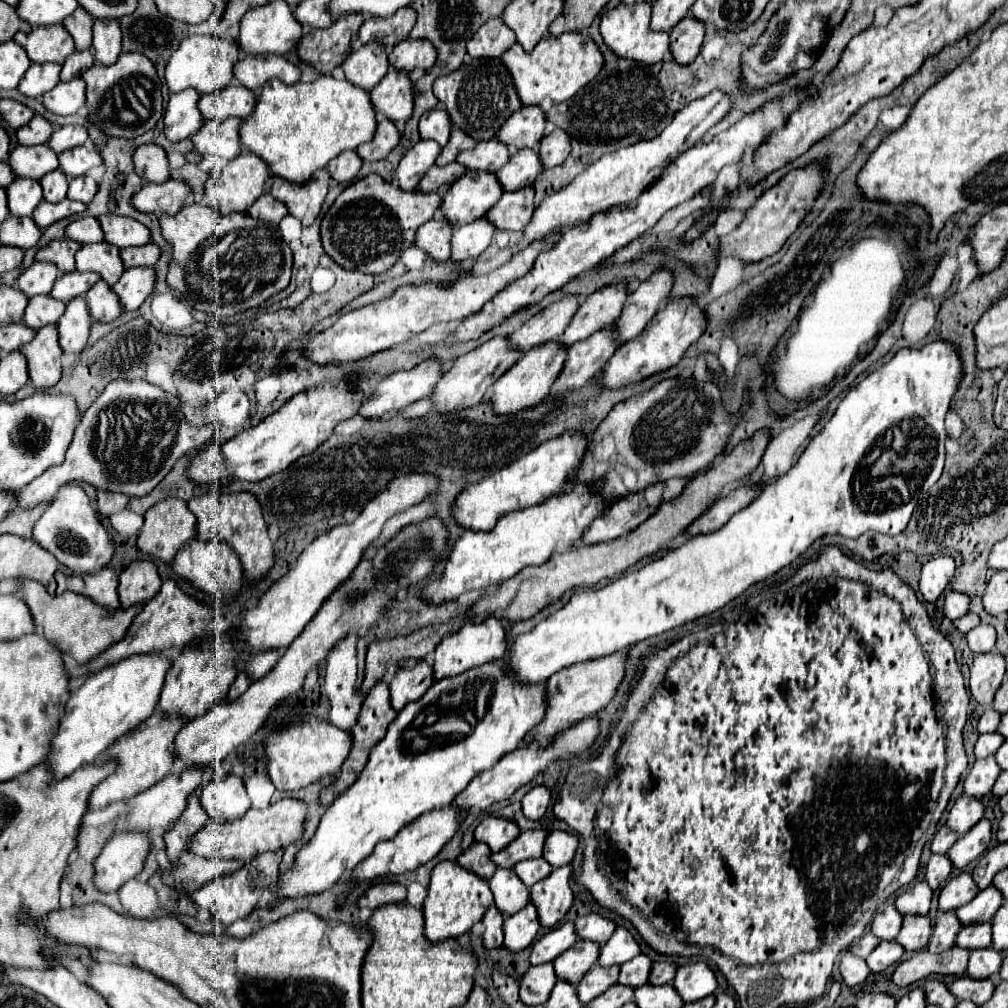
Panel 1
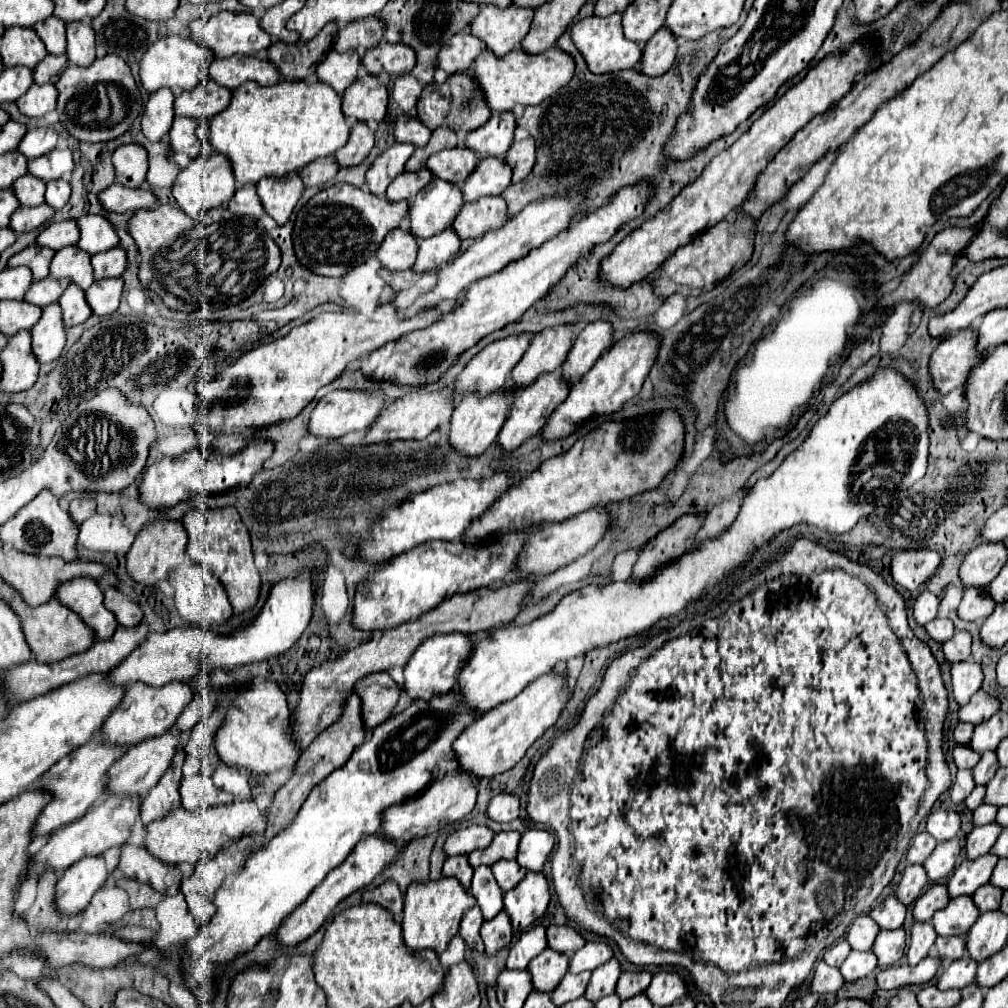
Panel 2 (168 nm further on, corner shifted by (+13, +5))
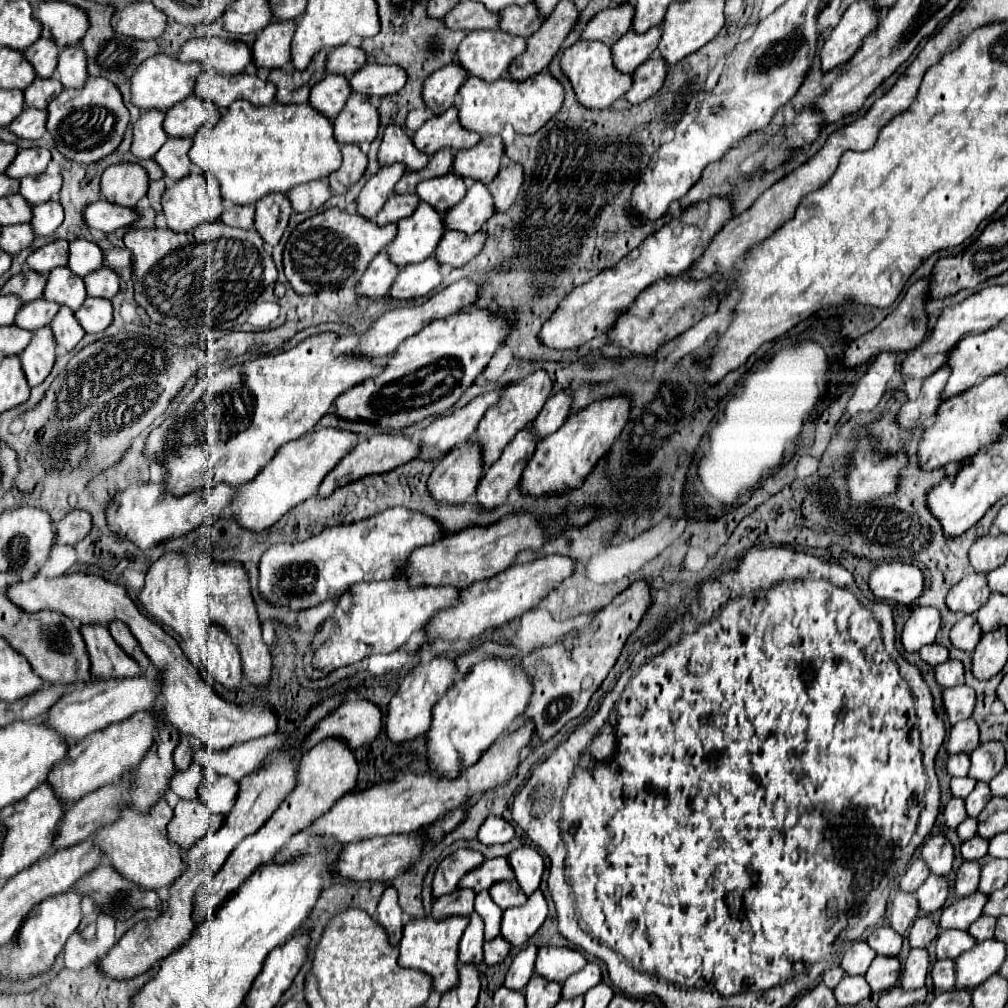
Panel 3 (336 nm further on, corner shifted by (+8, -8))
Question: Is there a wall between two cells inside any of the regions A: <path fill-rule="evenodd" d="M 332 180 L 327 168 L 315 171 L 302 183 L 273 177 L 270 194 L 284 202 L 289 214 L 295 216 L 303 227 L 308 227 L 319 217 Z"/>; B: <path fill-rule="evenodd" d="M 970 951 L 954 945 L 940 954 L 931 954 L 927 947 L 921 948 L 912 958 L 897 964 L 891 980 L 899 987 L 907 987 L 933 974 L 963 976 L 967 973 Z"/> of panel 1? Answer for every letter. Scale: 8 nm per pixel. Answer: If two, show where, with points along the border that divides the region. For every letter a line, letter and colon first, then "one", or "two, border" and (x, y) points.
A: one
B: one

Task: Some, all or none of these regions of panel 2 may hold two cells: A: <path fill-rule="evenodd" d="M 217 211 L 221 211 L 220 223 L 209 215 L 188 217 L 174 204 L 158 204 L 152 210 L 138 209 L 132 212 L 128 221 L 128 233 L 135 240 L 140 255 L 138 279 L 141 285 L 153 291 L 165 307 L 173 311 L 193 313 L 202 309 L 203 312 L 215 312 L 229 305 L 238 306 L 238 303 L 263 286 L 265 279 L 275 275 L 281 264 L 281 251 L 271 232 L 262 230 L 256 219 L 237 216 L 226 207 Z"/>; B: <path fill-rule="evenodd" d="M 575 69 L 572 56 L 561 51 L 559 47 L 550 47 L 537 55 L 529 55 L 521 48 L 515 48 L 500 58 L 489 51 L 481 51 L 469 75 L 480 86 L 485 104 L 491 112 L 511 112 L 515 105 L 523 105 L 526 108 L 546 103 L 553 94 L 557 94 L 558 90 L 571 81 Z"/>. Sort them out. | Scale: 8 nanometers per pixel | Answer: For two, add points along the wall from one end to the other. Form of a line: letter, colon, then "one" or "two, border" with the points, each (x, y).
A: one
B: one

